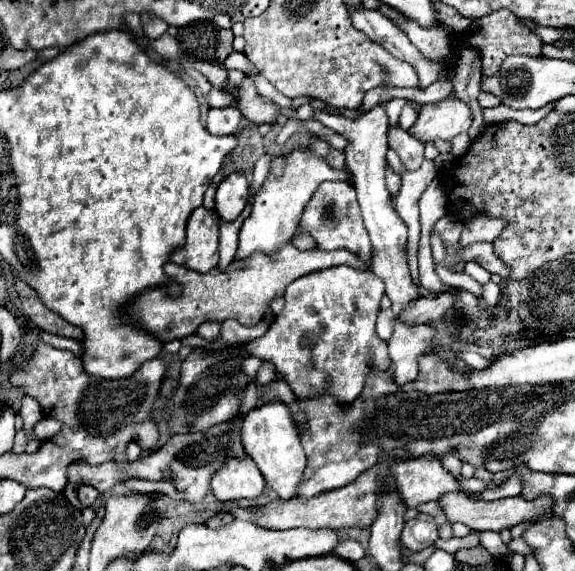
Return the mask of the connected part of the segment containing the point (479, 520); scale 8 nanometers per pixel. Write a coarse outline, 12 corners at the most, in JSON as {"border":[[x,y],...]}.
{"border":[[521,495],[439,499],[447,519],[473,531],[501,531],[551,515],[553,501]]}

